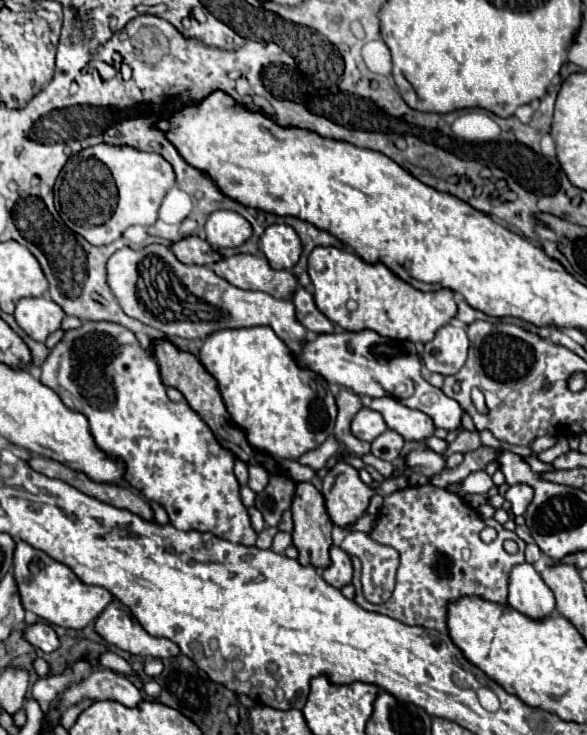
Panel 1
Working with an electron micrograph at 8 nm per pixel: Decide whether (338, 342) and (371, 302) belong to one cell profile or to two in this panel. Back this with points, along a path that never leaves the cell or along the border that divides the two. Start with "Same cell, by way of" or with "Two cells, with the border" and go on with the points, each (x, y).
Two cells, with the border (339, 330), (359, 332), (370, 329), (383, 337), (389, 337), (389, 339), (416, 343)

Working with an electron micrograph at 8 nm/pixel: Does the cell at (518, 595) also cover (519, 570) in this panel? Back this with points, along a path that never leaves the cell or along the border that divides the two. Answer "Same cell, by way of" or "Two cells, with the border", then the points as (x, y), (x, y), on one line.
Same cell, by way of (516, 584)

